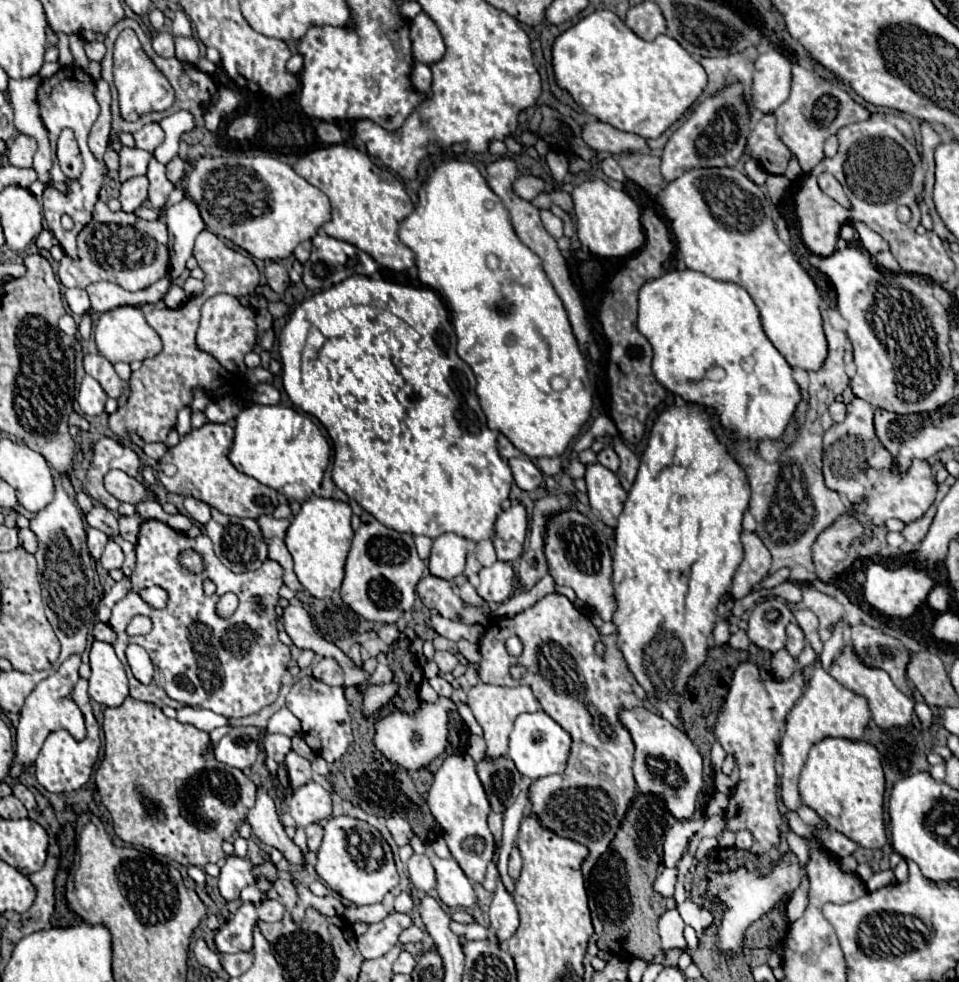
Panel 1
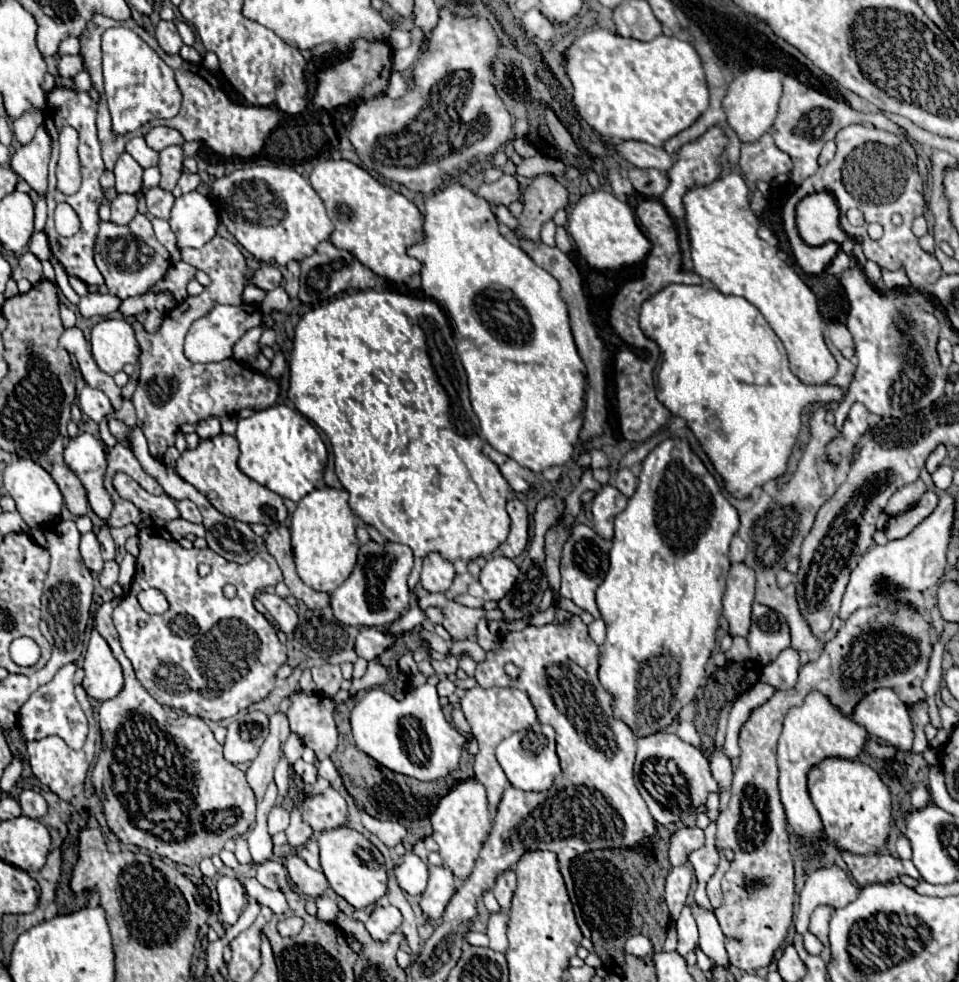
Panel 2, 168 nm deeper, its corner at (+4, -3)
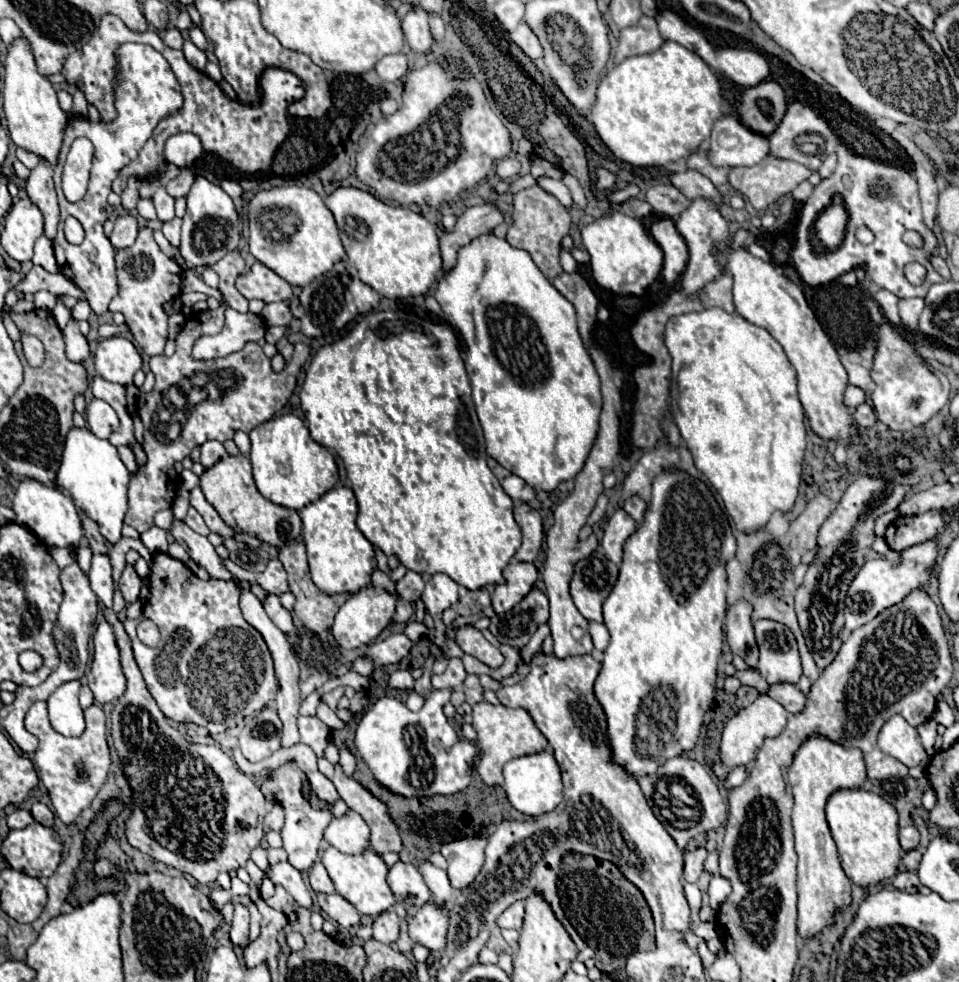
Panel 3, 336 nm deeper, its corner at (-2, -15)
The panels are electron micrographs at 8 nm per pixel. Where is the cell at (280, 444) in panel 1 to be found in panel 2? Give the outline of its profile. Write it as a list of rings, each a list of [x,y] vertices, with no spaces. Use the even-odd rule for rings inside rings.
[[[276,404],[258,410],[252,416],[238,420],[236,440],[240,442],[238,468],[258,484],[280,494],[282,498],[298,502],[322,482],[328,450],[316,428],[298,410]]]

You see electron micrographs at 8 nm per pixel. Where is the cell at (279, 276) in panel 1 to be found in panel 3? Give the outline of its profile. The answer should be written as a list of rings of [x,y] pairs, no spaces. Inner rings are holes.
[[[254,262],[248,272],[240,274],[236,288],[248,300],[258,298],[264,302],[284,302],[292,298],[292,286],[262,262]]]

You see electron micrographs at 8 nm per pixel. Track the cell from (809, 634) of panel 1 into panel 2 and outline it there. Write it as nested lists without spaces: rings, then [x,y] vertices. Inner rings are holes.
[[[818,690],[810,692],[802,706],[790,708],[786,712],[784,730],[778,740],[778,770],[780,770],[778,788],[780,788],[780,798],[782,798],[782,804],[786,810],[788,824],[796,834],[812,840],[812,838],[818,838],[818,834],[822,830],[820,816],[818,816],[818,812],[808,796],[808,788],[806,788],[808,770],[814,764],[818,764],[820,760],[824,760],[826,756],[854,760],[860,754],[860,750],[864,748],[864,742],[866,742],[866,728],[860,726],[858,722],[854,722],[852,718],[848,718],[846,714],[842,714],[830,702],[830,698]]]

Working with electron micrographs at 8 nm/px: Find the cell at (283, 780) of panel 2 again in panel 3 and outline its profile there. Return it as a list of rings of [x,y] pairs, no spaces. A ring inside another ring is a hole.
[[[270,806],[264,818],[264,830],[280,830],[284,824],[284,810],[280,806]]]

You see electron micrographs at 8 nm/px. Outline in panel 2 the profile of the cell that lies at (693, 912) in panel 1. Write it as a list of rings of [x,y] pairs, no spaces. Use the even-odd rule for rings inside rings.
[[[690,902],[690,910],[692,910],[692,916],[694,916],[696,924],[698,924],[698,932],[700,932],[700,942],[698,942],[698,946],[702,948],[702,952],[704,952],[714,964],[728,966],[728,956],[726,956],[726,948],[724,948],[726,936],[722,934],[714,912],[698,906],[696,902]]]

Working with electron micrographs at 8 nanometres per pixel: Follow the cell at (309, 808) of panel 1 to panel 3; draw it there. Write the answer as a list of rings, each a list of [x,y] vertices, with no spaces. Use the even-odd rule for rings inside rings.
[[[348,810],[342,818],[330,822],[324,840],[344,854],[362,854],[370,846],[370,828],[360,814]]]

